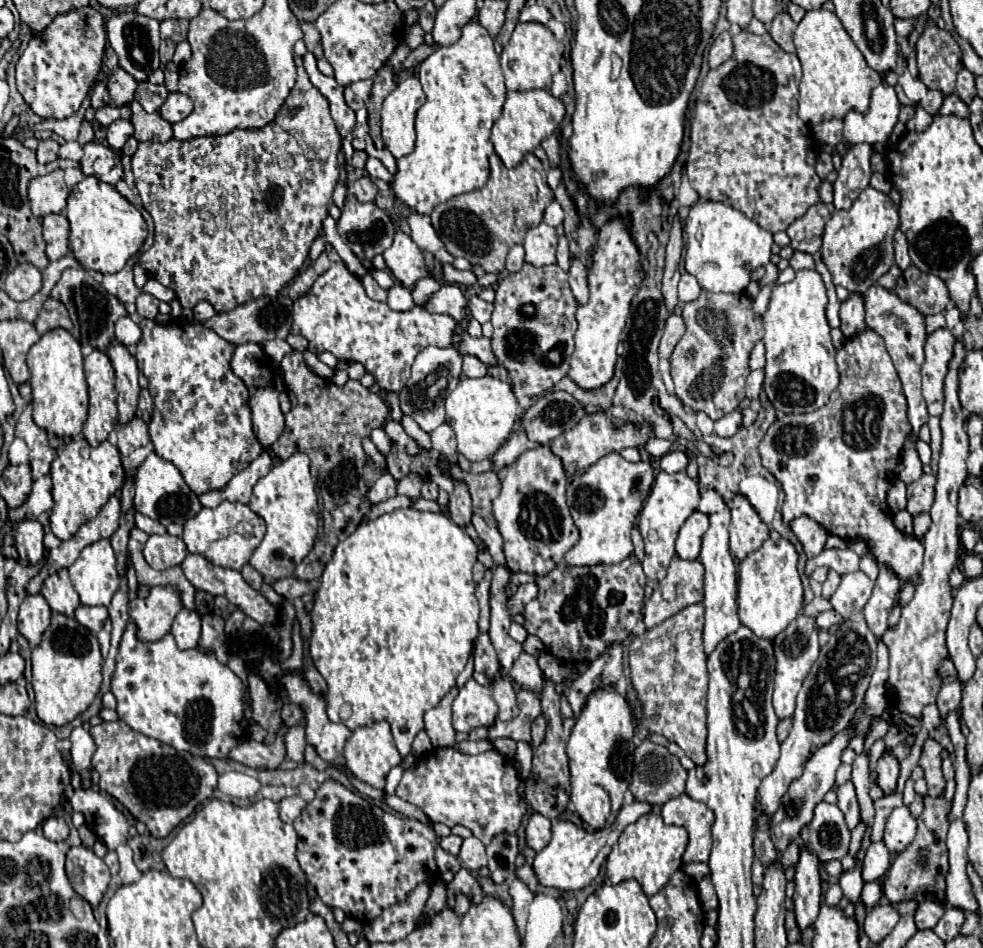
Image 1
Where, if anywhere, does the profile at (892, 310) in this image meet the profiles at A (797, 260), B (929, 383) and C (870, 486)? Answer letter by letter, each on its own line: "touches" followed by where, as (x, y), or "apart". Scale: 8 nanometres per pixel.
A: apart
B: touches (921, 377)
C: touches (898, 378)

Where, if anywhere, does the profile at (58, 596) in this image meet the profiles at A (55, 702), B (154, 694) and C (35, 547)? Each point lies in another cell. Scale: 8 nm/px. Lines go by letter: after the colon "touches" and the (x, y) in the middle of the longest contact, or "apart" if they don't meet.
A: touches (63, 614)
B: apart
C: apart

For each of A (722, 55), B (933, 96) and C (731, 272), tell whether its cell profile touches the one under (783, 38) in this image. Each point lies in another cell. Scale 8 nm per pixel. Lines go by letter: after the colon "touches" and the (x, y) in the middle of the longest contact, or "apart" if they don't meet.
A: apart
B: apart
C: apart

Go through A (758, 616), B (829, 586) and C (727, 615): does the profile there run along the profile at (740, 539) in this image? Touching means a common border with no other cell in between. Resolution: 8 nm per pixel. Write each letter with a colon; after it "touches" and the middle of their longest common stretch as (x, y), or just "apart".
A: touches (755, 550)
B: apart
C: touches (728, 535)

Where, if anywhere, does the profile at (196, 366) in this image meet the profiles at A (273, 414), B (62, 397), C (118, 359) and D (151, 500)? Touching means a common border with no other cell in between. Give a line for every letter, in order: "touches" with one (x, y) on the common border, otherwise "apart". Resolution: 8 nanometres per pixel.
A: touches (251, 422)
B: apart
C: touches (136, 361)
D: touches (178, 470)

